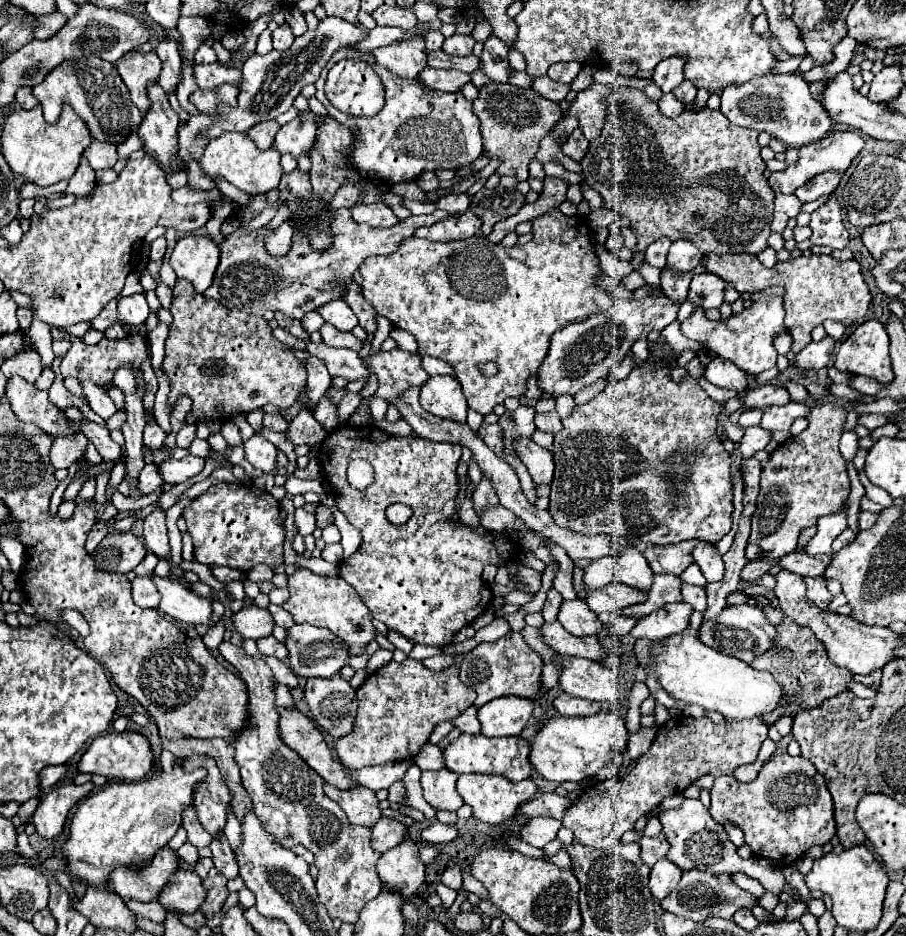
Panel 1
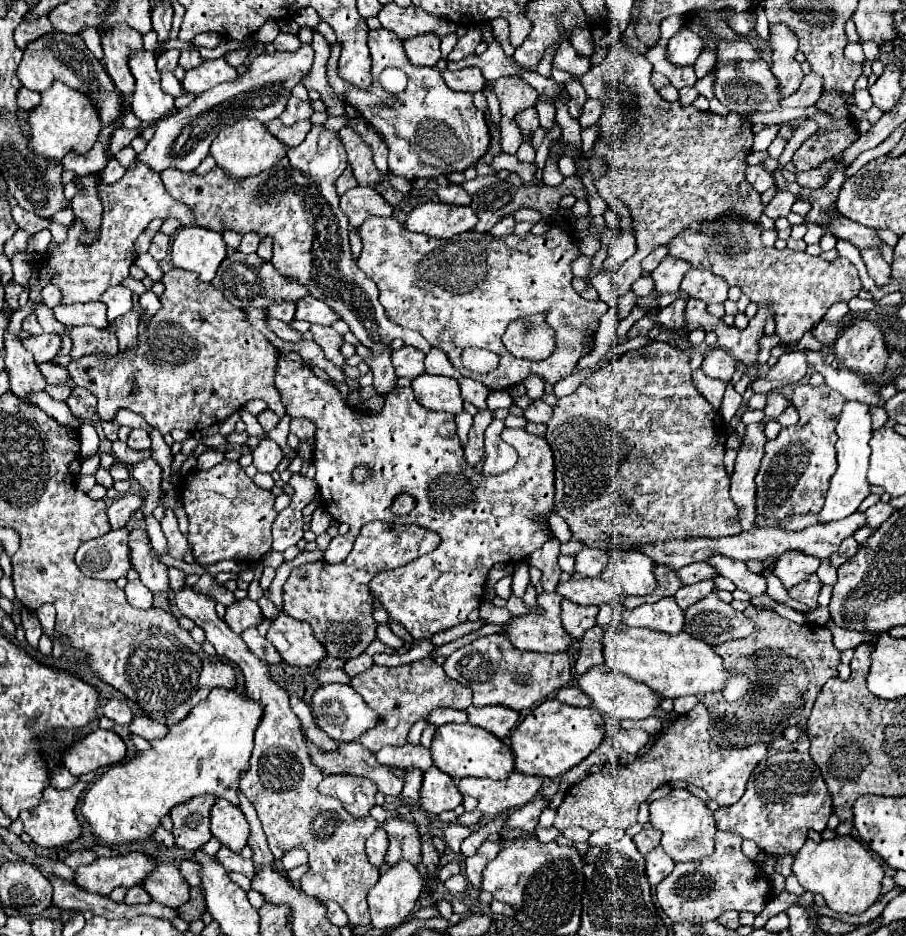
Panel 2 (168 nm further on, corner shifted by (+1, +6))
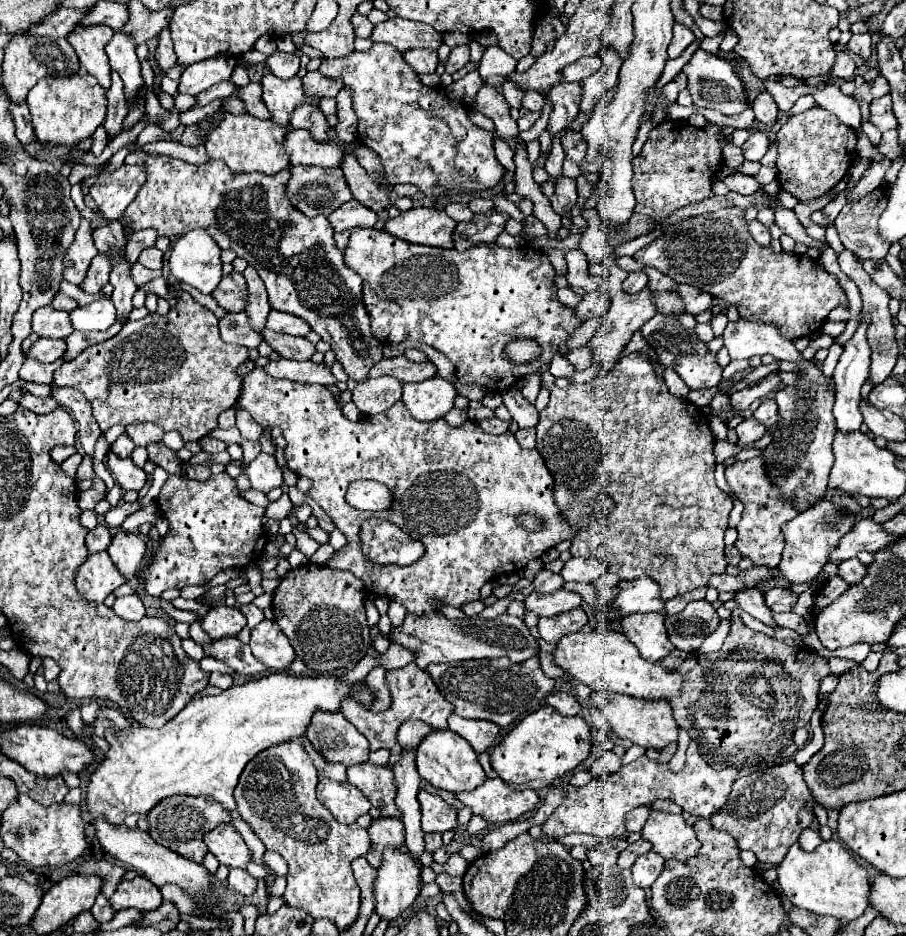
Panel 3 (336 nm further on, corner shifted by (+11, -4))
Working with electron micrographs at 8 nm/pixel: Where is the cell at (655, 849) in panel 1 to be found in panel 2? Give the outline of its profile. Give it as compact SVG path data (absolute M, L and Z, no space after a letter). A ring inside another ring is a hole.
M644 828L640 834L634 836L634 842L636 842L636 848L646 856L656 846L660 846L660 838L662 838L660 830L656 830L656 828Z

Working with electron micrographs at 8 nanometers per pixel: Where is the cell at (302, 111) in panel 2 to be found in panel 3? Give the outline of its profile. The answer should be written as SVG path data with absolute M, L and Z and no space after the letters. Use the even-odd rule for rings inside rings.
M264 74L262 90L262 100L272 112L272 120L288 126L294 108L304 100L302 80L298 76L292 80L278 80L274 74Z

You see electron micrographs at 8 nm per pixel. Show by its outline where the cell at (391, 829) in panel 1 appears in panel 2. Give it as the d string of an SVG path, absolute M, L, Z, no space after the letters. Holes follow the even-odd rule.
M378 826L378 830L366 840L368 860L374 866L382 866L384 856L386 856L386 848L388 848L388 834L386 834L386 830L382 826Z

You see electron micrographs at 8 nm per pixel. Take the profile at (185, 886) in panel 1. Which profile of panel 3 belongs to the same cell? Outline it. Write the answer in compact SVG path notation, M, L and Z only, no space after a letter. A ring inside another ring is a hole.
M136 876L134 880L122 880L108 902L116 912L126 908L154 910L162 902L162 896L160 890L150 884L150 880L146 880L144 876Z

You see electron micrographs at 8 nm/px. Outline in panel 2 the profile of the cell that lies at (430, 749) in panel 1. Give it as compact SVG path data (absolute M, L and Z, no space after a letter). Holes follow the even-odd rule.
M408 744L408 746L398 746L398 748L386 746L384 750L376 754L376 758L380 764L386 764L386 766L398 766L398 768L414 766L414 768L420 768L422 772L434 764L430 750L424 748L422 744Z

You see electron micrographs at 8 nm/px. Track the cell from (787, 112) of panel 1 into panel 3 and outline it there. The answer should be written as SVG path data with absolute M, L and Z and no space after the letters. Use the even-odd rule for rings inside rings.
M696 50L690 62L682 68L682 72L688 76L688 90L696 106L712 108L722 114L738 114L738 112L744 112L744 108L750 108L750 104L744 98L746 94L744 82L736 76L732 64L722 60L720 56L708 54L704 50Z

